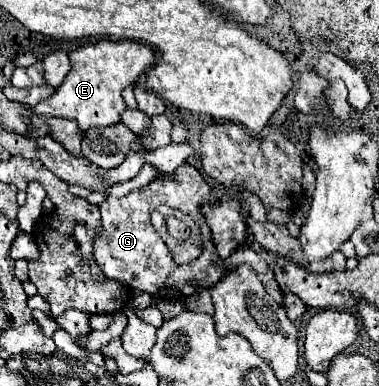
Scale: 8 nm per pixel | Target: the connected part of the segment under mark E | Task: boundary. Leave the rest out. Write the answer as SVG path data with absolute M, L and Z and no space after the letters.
M101 40L97 44L83 44L77 50L69 52L71 70L65 76L63 84L49 96L39 102L33 112L43 116L61 116L75 120L79 130L85 132L89 128L105 128L119 122L119 114L127 108L121 92L135 84L139 74L153 66L155 54L149 46L139 42L109 42Z

